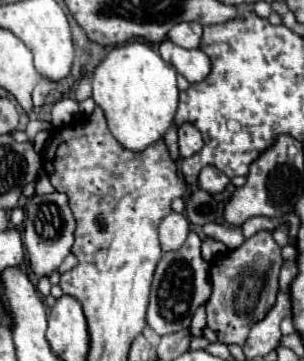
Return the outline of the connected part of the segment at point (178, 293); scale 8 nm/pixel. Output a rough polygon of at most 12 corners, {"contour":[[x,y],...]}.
{"contour":[[200,236],[164,252],[146,320],[160,336],[190,326],[210,298]]}

